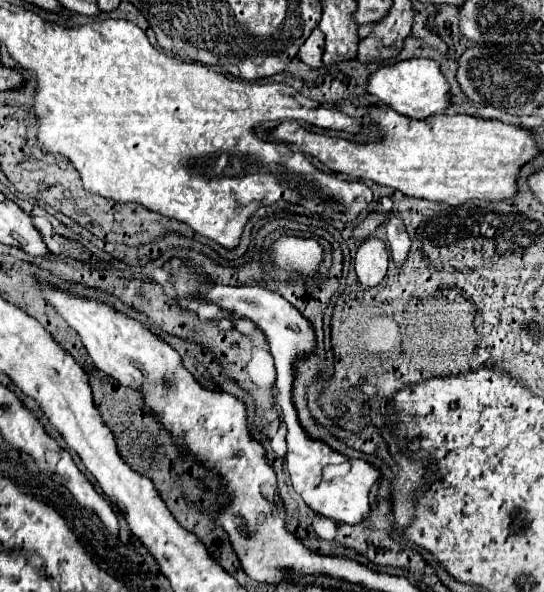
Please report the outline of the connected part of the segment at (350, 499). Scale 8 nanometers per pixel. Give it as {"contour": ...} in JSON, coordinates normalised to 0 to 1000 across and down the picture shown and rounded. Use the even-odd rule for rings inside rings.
{"contour":[[[526,720],[526,787],[529,787],[529,801],[533,801],[533,814],[537,824],[551,834],[551,841],[566,851],[566,858],[574,858],[581,868],[592,868],[599,875],[610,875],[621,885],[658,885],[669,878],[669,872],[680,865],[680,845],[676,845],[676,831],[680,824],[695,814],[699,797],[673,784],[669,777],[643,777],[643,797],[632,807],[618,807],[599,814],[592,807],[592,794],[599,784],[625,784],[636,780],[636,774],[621,764],[614,764],[603,750],[596,747],[581,747],[570,743],[559,730],[555,720]]]}

